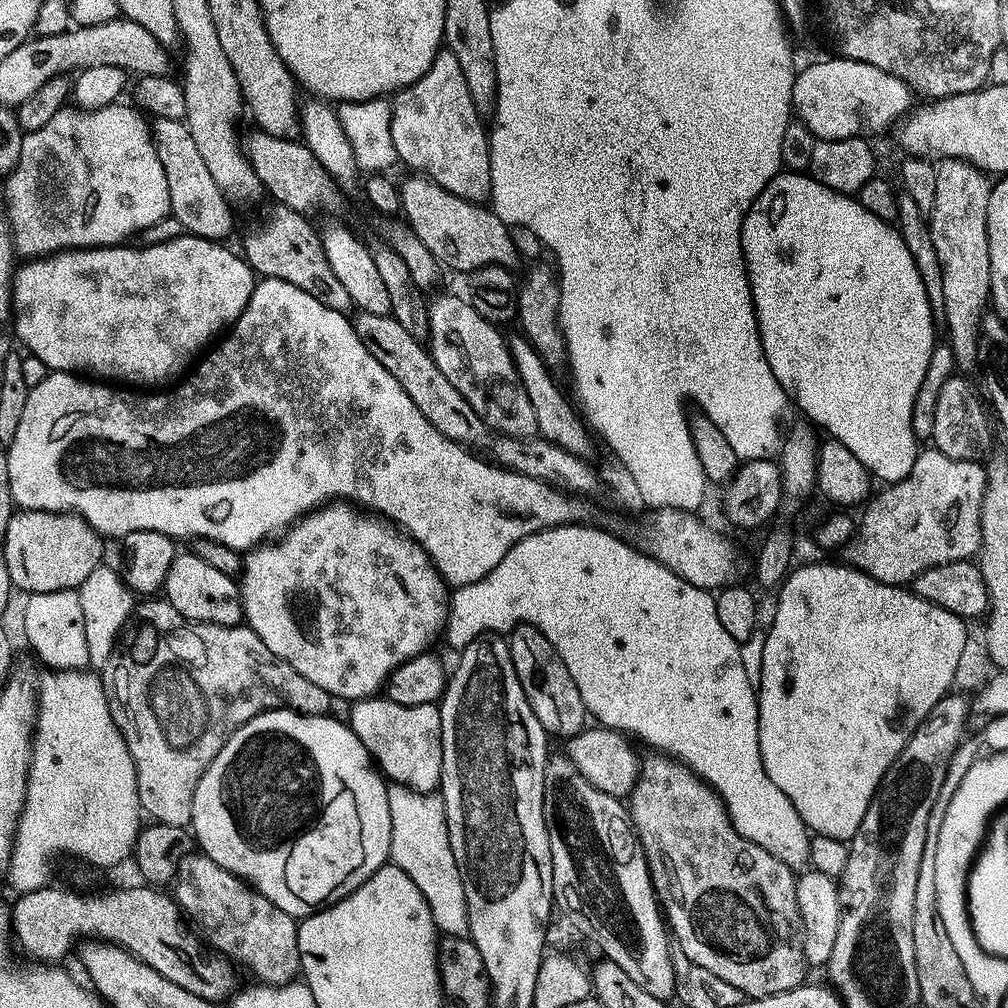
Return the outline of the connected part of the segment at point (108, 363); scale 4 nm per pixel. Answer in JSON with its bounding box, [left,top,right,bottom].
[12,234,254,386]

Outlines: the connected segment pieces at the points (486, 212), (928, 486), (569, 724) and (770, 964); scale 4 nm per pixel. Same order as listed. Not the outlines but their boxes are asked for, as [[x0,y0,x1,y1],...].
[[398,174,518,274],[846,446,988,585],[508,624,589,738],[626,754,810,998]]

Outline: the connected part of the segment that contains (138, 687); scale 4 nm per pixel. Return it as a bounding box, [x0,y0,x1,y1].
[102,598,334,828]

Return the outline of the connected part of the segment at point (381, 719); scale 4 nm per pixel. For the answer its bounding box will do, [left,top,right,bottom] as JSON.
[346,698,442,793]

